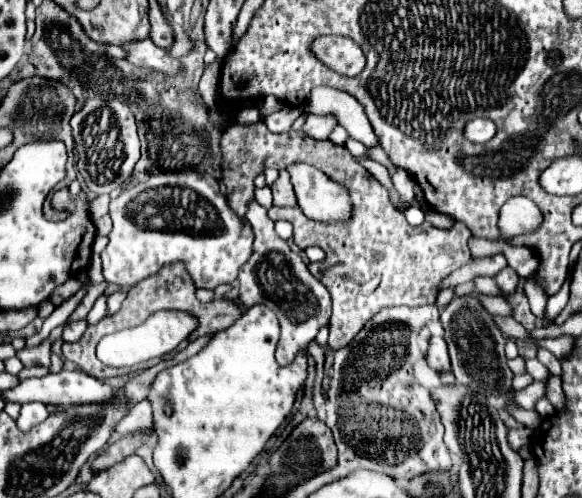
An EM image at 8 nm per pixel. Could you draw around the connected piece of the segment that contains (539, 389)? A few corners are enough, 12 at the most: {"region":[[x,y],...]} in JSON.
{"region":[[534,380],[514,398],[522,408],[536,410],[546,396],[546,382]]}

